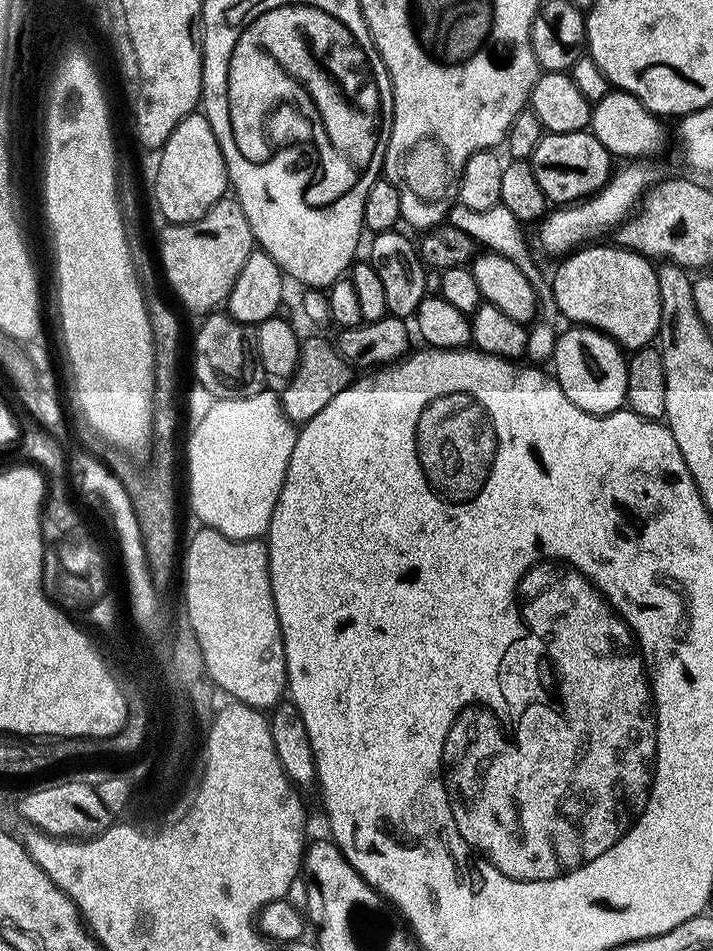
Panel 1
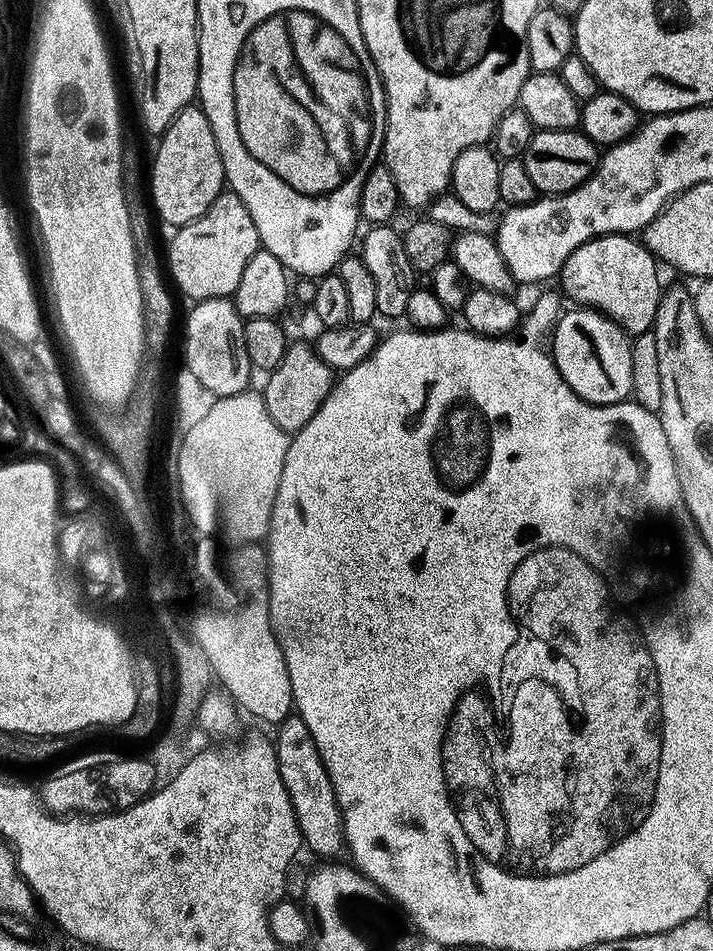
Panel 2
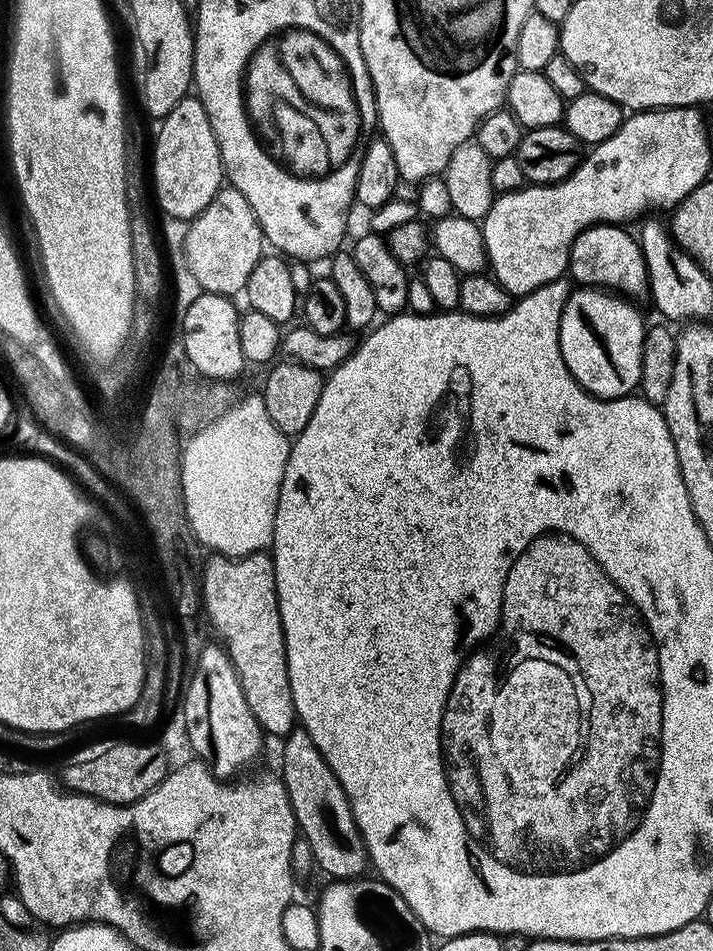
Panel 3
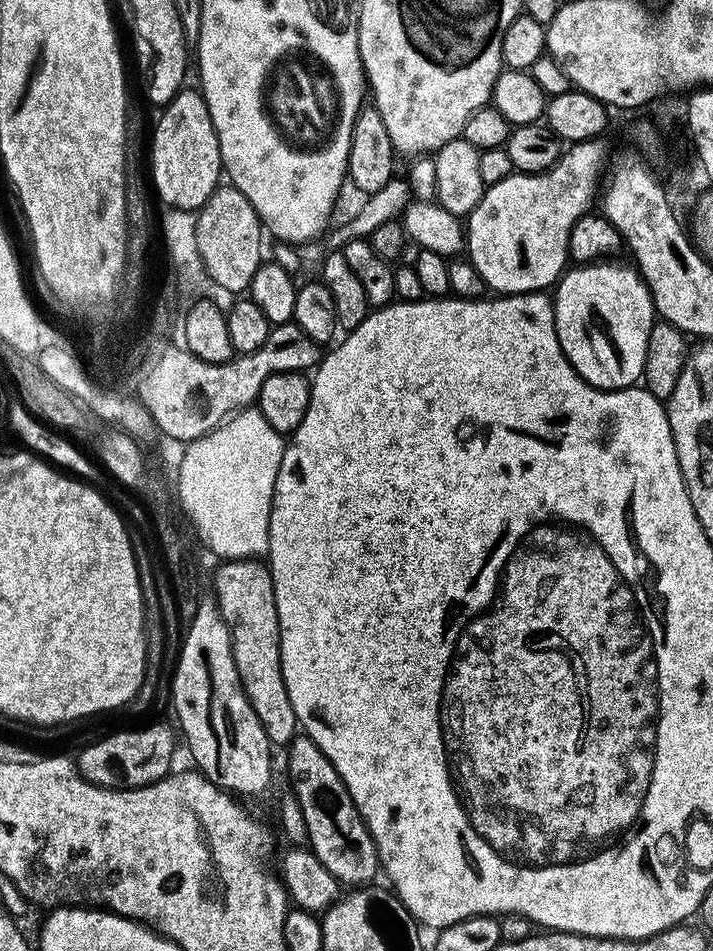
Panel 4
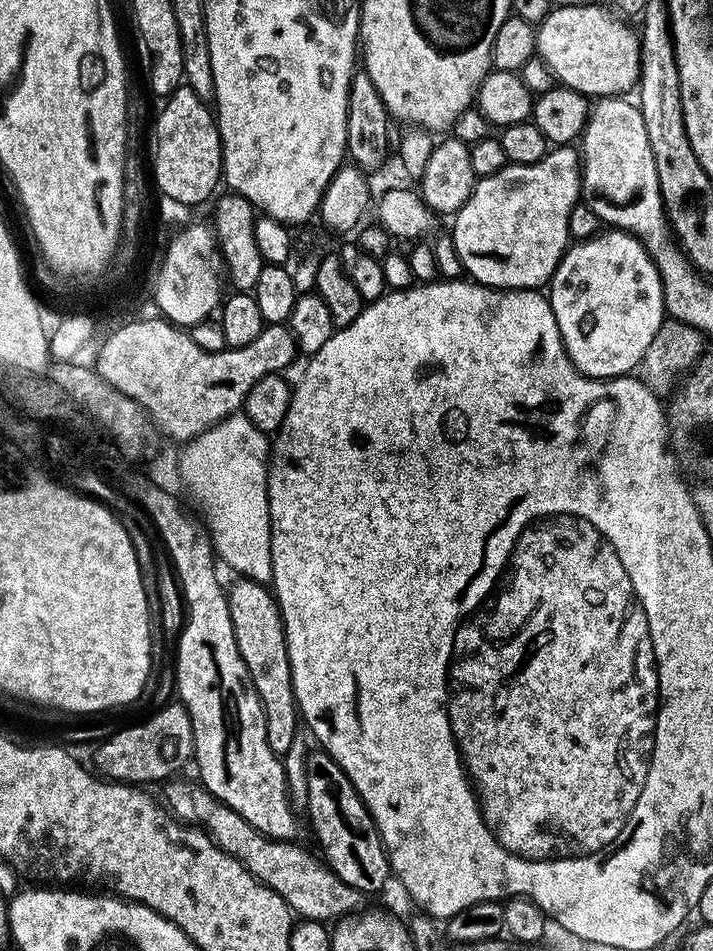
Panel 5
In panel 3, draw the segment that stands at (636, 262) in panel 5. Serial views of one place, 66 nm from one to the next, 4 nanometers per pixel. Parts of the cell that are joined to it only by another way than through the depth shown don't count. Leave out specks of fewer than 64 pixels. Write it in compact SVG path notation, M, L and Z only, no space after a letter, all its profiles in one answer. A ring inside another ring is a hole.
M580 286L569 295L560 319L560 349L570 374L600 400L619 400L640 387L646 323L631 299L603 288Z

